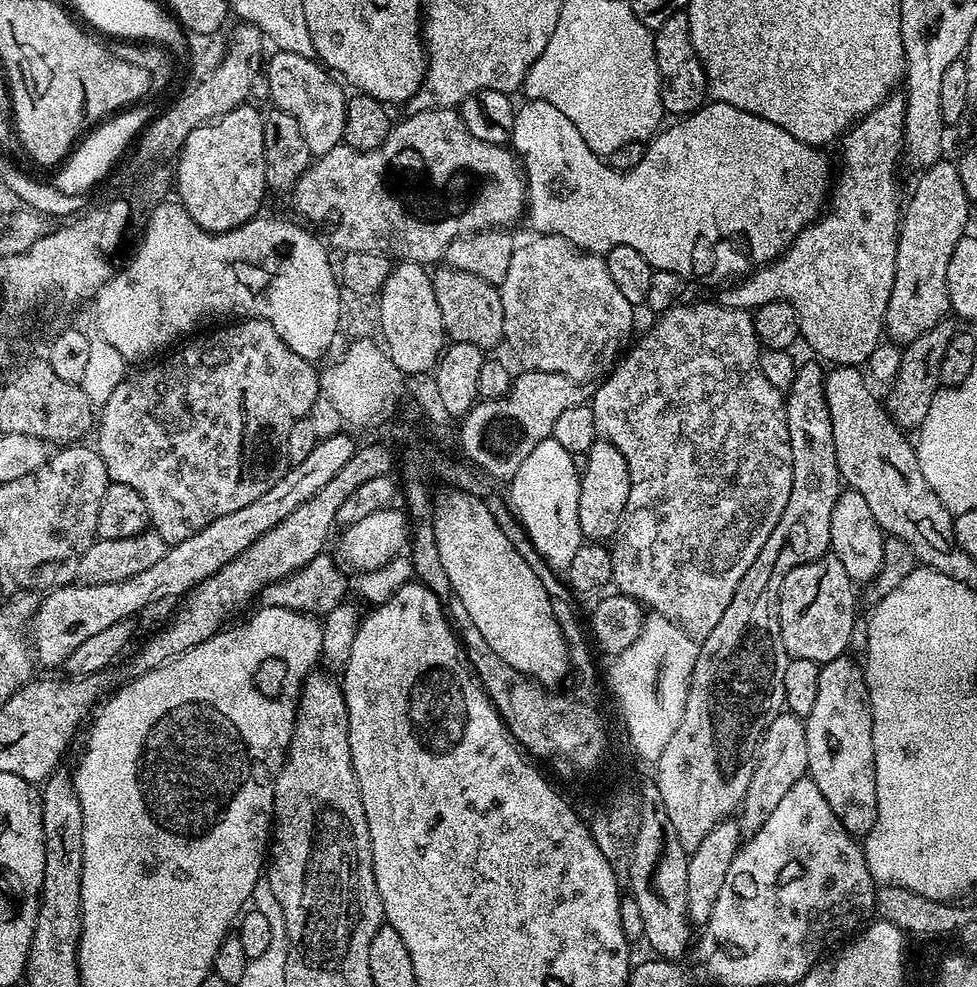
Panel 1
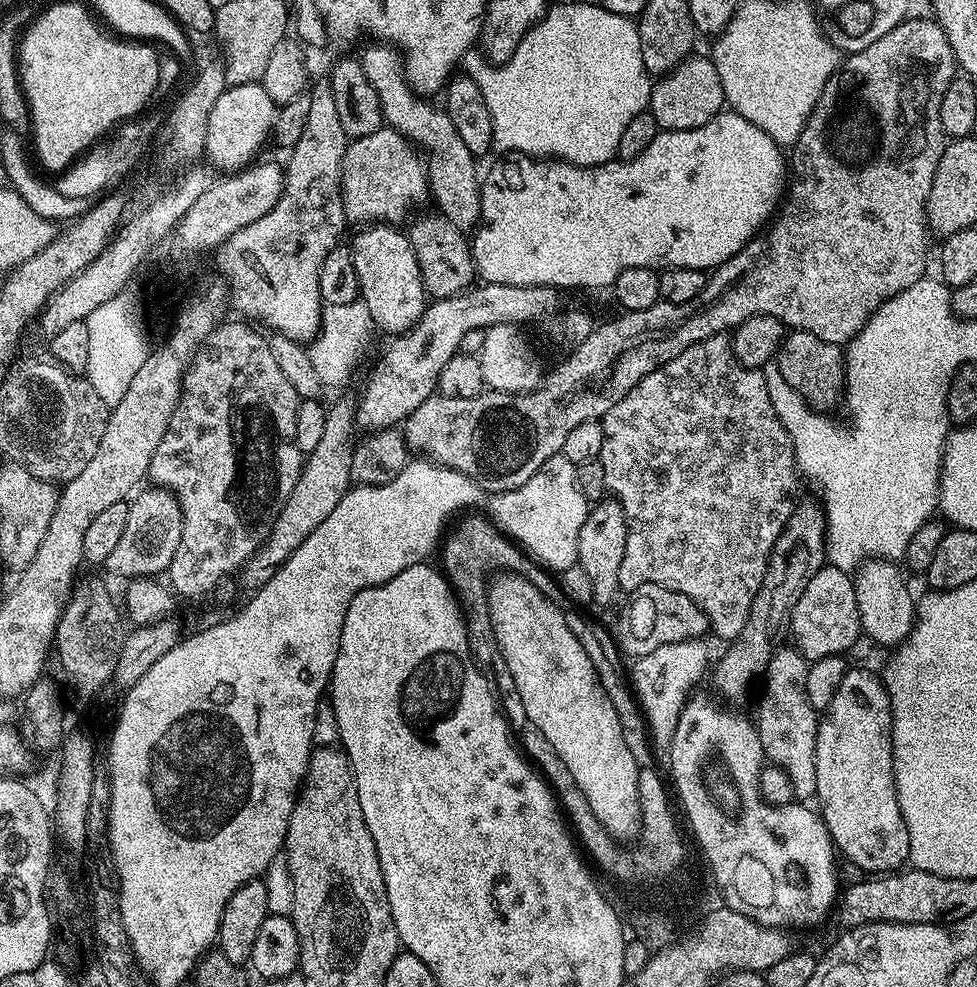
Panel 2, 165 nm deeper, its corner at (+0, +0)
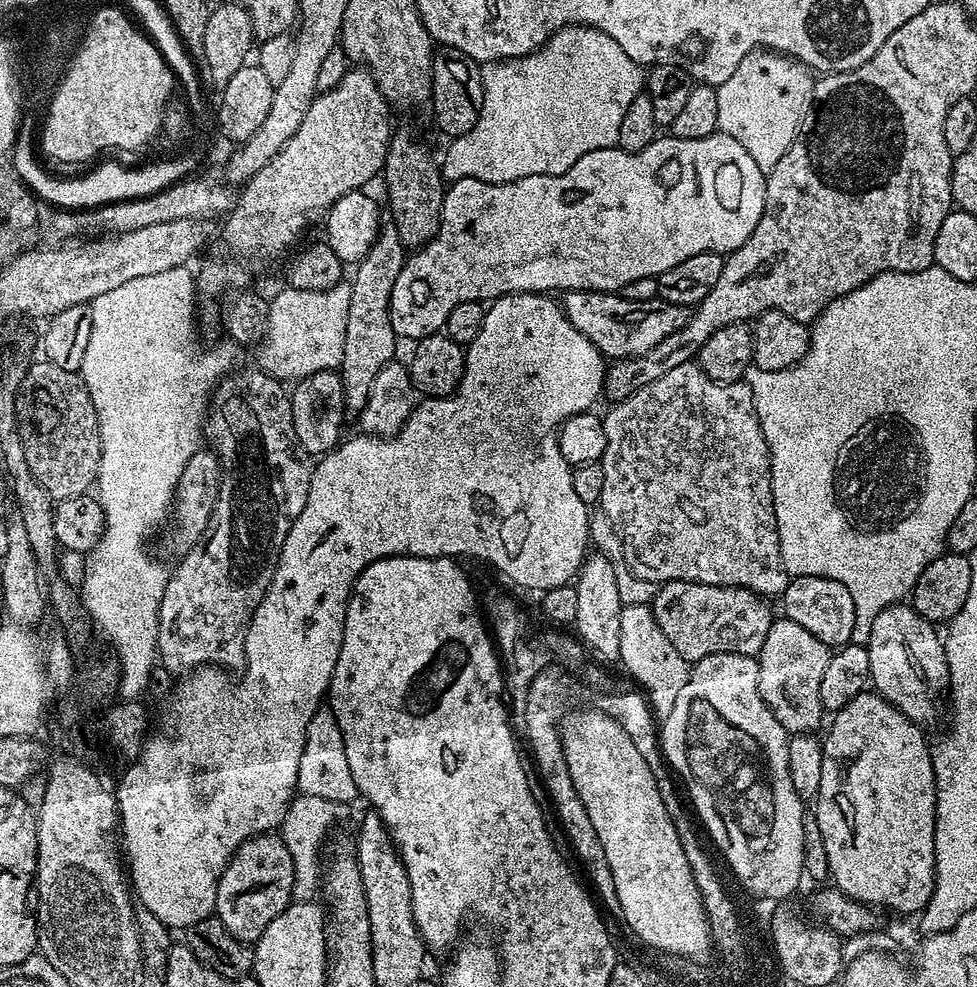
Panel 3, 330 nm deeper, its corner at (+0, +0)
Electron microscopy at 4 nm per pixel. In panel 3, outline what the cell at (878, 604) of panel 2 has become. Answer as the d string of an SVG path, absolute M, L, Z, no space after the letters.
M907 603L892 604L870 628L867 642L870 654L870 684L886 702L890 702L906 718L921 726L927 720L940 716L940 707L945 707L946 693L950 688L948 663L944 653L944 641L937 625L918 615Z

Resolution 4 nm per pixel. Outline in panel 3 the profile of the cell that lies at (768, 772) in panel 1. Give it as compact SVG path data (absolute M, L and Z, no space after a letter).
M787 618L773 619L770 634L766 634L766 642L762 642L758 657L756 685L766 706L770 706L770 710L788 733L815 733L820 719L825 719L820 691L822 674L826 674L826 666L831 657L829 645L818 642L818 638L814 638L810 630L798 626L798 622Z

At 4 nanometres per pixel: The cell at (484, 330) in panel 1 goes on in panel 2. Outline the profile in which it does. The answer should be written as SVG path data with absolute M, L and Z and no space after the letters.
M439 214L419 216L415 217L416 221L413 219L407 225L406 233L409 242L412 243L414 257L417 259L419 270L421 270L421 280L427 295L432 300L441 300L473 287L477 275L469 237L462 229L449 222L447 216Z

